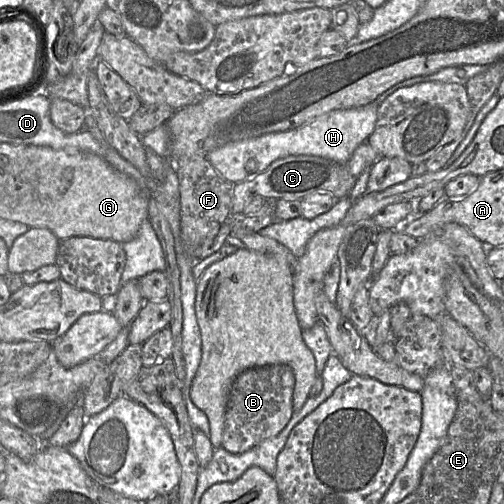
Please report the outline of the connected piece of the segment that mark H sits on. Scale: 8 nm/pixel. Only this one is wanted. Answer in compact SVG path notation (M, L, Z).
M371 102L357 108L334 110L296 129L268 133L259 137L228 143L209 152L206 159L212 164L221 177L233 184L250 179L264 172L275 160L291 155L314 155L332 160L339 164L346 164L355 149L361 143L367 141L368 137L374 131L377 121L378 106L379 105L375 102Z

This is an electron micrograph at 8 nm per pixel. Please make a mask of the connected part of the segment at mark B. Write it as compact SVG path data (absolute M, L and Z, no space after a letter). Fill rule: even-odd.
M273 364L241 372L233 380L227 399L222 447L241 454L279 433L290 420L295 378L290 366Z

